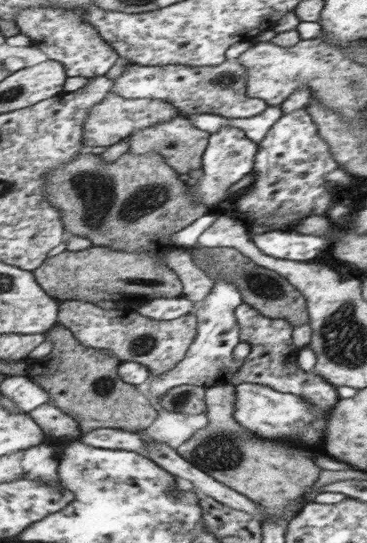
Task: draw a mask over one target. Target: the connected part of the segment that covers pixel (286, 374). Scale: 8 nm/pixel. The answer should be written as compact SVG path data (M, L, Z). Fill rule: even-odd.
M245 302L235 308L235 317L241 327L239 339L241 342L249 343L251 350L247 358L243 360L241 368L231 378L231 384L236 386L244 383L257 383L272 386L273 389L281 392L297 394L319 408L332 409L340 400L337 387L325 378L313 371L306 372L304 369L297 369L300 366L297 364L298 348L295 343L291 343L293 333L291 333L291 325L287 321L261 314L254 306Z

